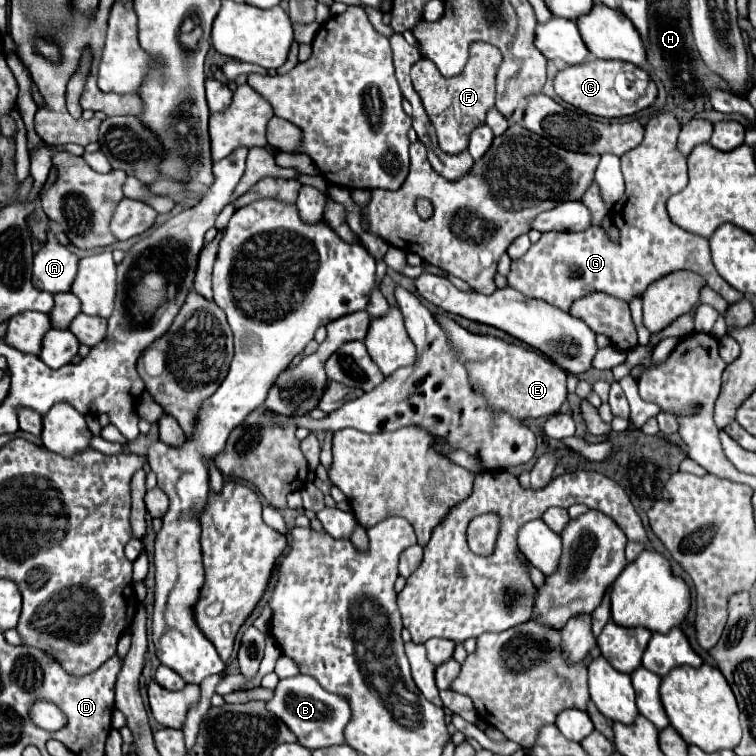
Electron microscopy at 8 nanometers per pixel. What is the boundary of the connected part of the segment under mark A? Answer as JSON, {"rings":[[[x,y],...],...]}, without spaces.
{"rings":[[[48,237],[46,245],[34,255],[32,285],[48,293],[66,293],[76,279],[76,271],[78,257],[54,237]]]}

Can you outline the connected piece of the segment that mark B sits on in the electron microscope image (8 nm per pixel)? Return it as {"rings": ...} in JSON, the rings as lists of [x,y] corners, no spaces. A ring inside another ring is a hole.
{"rings":[[[294,675],[280,679],[274,697],[268,701],[268,711],[280,717],[298,737],[298,743],[308,749],[320,749],[344,743],[344,727],[350,721],[350,705],[344,697],[328,693],[314,677]]]}

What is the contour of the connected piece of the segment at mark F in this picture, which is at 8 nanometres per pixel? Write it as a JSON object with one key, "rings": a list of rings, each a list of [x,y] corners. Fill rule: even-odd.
{"rings":[[[472,43],[470,47],[470,59],[464,67],[464,71],[456,77],[444,77],[436,65],[428,59],[420,59],[412,67],[412,85],[418,91],[424,109],[436,127],[440,149],[448,155],[458,155],[466,151],[470,133],[484,123],[486,113],[494,107],[496,99],[496,69],[500,67],[500,49],[488,43]]]}

